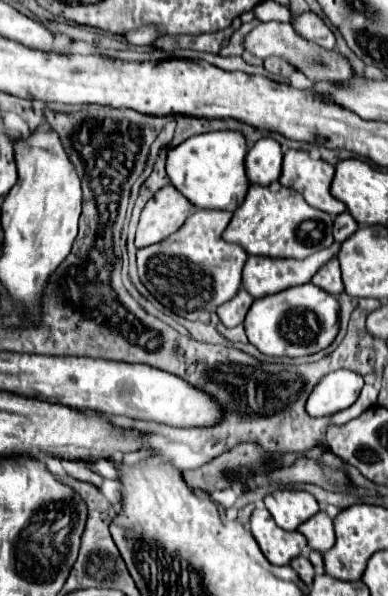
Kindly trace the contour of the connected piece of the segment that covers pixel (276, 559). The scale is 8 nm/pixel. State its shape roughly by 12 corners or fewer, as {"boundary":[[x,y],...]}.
{"boundary":[[256,509],[250,531],[272,565],[288,565],[308,541],[284,531],[268,509]]}

